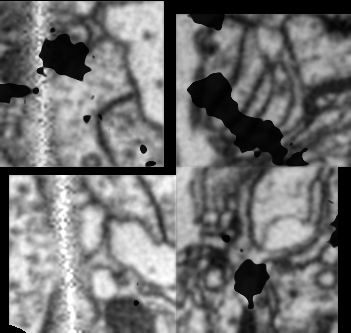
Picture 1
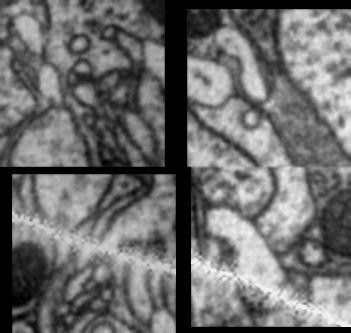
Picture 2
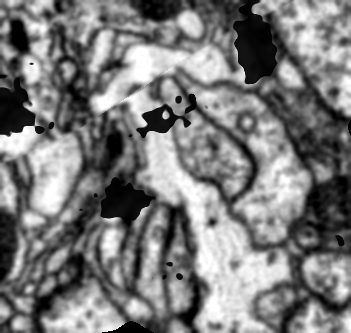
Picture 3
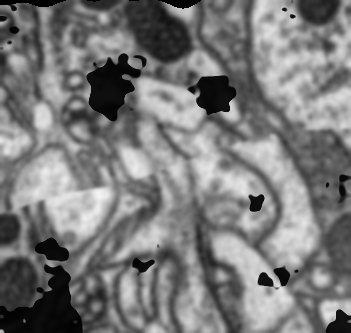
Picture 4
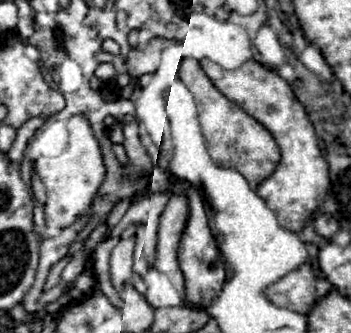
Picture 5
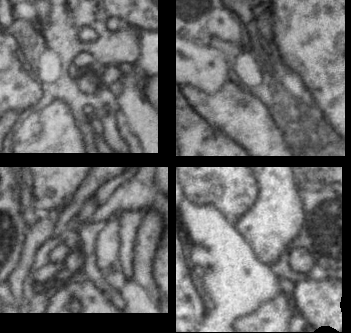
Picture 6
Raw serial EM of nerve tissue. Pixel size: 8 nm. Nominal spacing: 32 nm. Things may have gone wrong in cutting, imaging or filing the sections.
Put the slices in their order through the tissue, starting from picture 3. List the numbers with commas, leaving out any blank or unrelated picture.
3, 1, 5, 6, 4, 2

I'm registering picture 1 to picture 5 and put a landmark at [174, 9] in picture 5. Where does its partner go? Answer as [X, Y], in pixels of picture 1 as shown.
[150, 323]

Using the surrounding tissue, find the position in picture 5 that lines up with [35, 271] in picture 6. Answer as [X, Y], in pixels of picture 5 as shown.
[49, 290]

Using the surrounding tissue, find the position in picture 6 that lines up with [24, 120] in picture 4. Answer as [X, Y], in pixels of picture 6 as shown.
[32, 71]

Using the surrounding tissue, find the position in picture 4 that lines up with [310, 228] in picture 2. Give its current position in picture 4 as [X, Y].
[316, 253]

